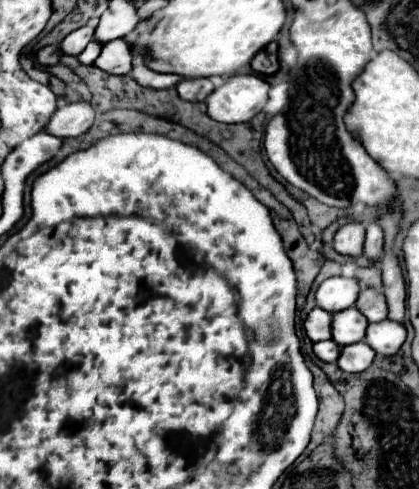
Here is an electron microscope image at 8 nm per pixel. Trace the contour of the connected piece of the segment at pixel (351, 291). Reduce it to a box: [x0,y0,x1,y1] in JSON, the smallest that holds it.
[316,277,360,313]

